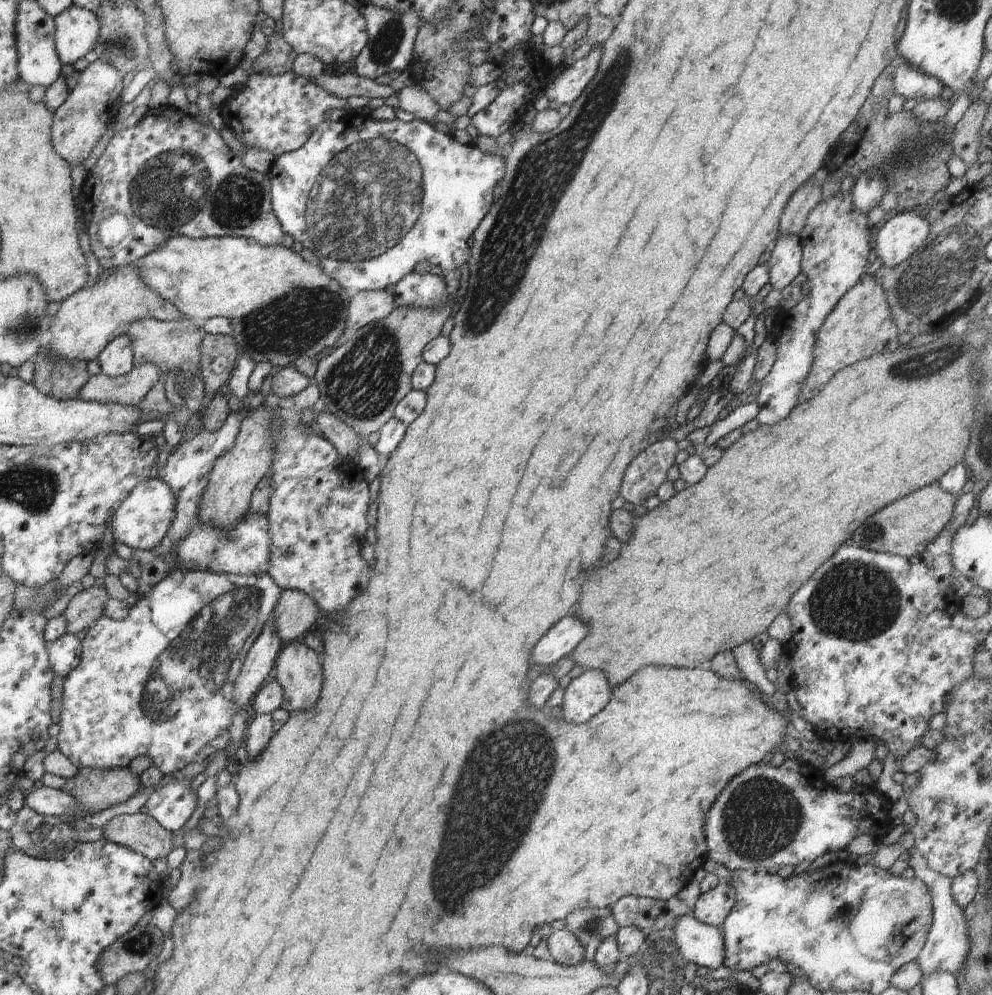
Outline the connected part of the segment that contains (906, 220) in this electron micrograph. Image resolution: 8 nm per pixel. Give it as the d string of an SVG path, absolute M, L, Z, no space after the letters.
M903 210L892 216L878 232L876 232L876 247L877 256L883 262L882 266L895 267L900 263L906 262L922 245L925 244L926 238L929 237L930 223L926 217L910 210Z

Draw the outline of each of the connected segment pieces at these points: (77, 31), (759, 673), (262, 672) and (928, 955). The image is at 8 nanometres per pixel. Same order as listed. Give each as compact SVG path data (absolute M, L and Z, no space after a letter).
M72 3L54 20L55 49L61 62L72 65L83 56L91 57L100 32L95 13Z
M750 641L733 648L733 653L744 678L755 686L759 692L772 696L776 693L778 687L770 682L766 677L766 670L761 661L760 652L754 648Z
M270 616L262 632L256 637L235 680L233 701L237 710L244 709L249 704L250 698L257 693L268 674L275 668L275 660L284 644L275 631L273 620Z
M912 847L903 856L908 861L910 868L914 869L918 877L930 891L933 906L933 921L925 945L922 947L918 962L923 975L932 974L934 971L946 971L956 976L963 967L969 949L969 928L964 918L963 909L956 904L951 893L951 879L932 870L926 859Z

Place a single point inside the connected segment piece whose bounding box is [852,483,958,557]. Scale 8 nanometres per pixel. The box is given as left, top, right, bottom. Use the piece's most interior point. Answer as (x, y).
(905, 527)

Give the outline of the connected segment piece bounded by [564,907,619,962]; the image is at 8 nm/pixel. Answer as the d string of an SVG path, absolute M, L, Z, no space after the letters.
M586 907L576 909L564 920L566 928L574 933L585 950L584 960L595 959L597 946L608 937L614 937L618 923L609 907Z

